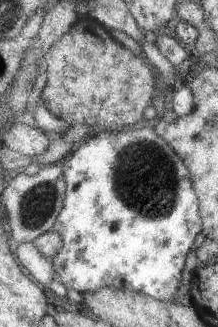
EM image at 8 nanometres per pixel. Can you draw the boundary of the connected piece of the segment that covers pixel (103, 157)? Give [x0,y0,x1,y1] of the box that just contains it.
[52,126,202,306]

